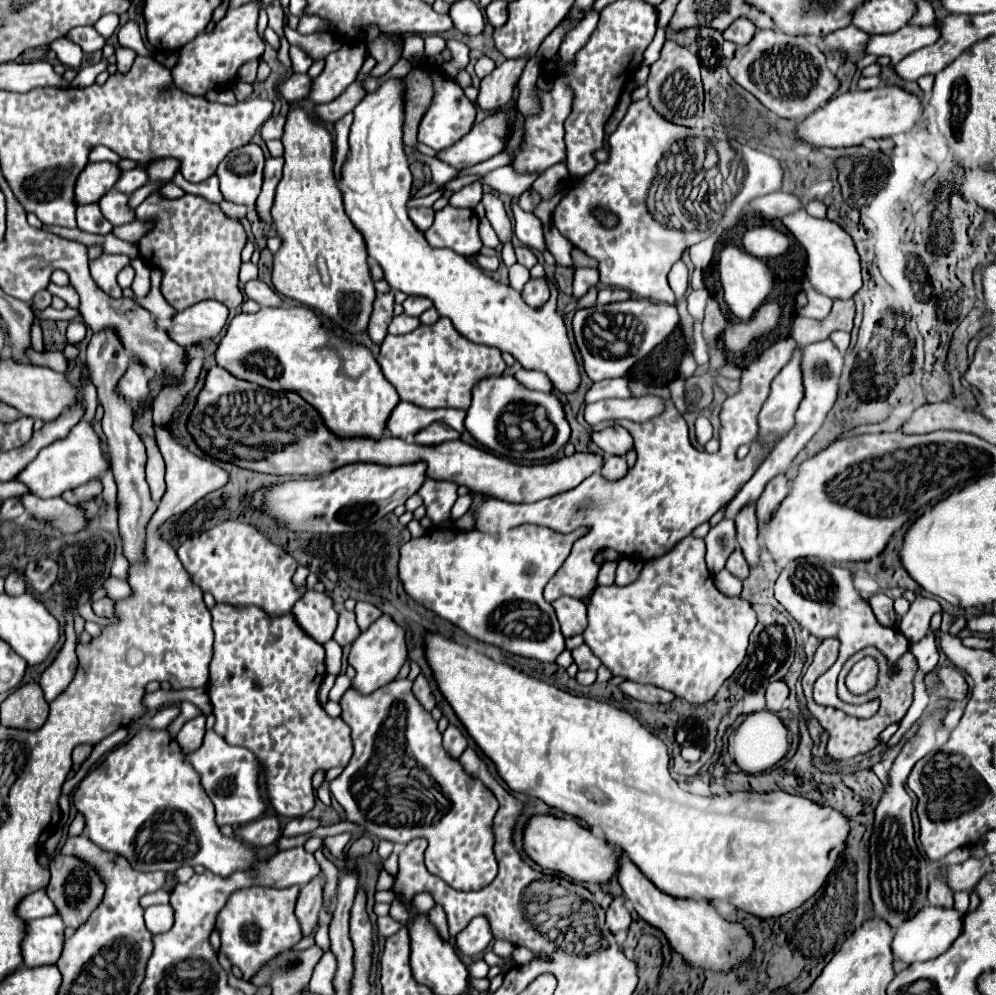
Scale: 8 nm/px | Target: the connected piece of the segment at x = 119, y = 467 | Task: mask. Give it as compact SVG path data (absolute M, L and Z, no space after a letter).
M110 330L96 332L88 344L86 352L86 368L88 376L92 378L92 384L98 390L98 402L104 408L104 418L102 418L102 430L108 440L108 448L112 450L112 472L114 480L118 486L118 498L120 498L120 514L118 514L118 524L120 524L120 538L122 538L122 554L126 560L132 562L144 562L144 538L146 538L146 526L148 518L152 516L152 510L156 510L156 502L150 498L150 488L144 478L144 464L146 464L146 450L142 440L132 428L132 408L126 398L118 394L118 382L128 370L130 356L126 350L120 346L120 340L114 336Z

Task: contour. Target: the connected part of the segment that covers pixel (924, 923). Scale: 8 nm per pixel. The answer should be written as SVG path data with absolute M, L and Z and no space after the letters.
M924 906L924 910L920 910L920 914L916 914L916 918L910 918L908 922L904 922L904 926L900 926L894 934L894 942L892 942L892 952L896 960L902 960L904 964L914 964L914 962L926 962L936 958L938 954L942 954L944 950L948 950L952 946L952 942L962 934L962 926L964 926L964 916L958 910L946 910L946 908L934 908L934 906Z

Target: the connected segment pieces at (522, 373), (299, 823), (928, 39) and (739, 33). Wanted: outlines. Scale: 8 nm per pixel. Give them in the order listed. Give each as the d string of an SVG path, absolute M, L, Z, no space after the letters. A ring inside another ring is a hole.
M522 368L514 374L514 378L518 378L522 382L522 386L528 388L528 390L540 390L540 392L552 390L552 386L548 386L548 380L540 372L530 372L530 370Z
M300 816L294 818L286 824L286 828L282 830L284 836L298 836L298 834L308 834L312 830L316 830L320 826L320 818L308 818L308 816Z
M908 24L900 28L896 34L882 34L882 36L872 36L870 44L866 47L866 54L873 54L877 57L890 56L890 67L894 70L896 62L904 58L906 54L930 46L940 38L940 26L930 24L930 26L914 26Z
M736 18L726 30L724 30L724 40L734 42L736 46L744 46L752 40L756 32L756 26L748 18Z

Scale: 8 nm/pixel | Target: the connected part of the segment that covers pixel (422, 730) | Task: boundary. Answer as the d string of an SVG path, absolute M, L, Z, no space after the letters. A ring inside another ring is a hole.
M396 678L372 694L346 690L340 706L340 718L352 730L354 754L344 772L330 782L330 792L346 810L346 820L360 824L368 834L394 844L408 844L412 838L424 836L428 841L424 862L430 874L442 878L454 890L486 888L498 874L492 828L498 800L482 780L464 772L458 758L448 756L442 746L438 722L414 696L412 682Z

